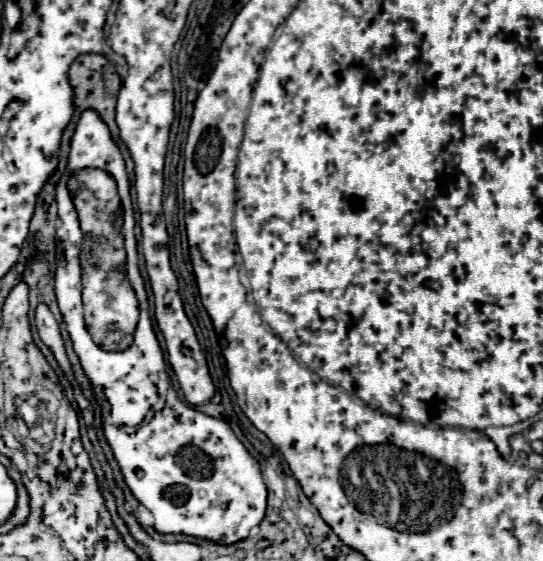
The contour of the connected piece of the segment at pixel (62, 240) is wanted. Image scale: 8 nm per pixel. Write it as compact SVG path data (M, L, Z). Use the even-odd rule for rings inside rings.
M92 110L82 112L82 116L76 124L74 136L70 140L68 164L66 164L66 170L60 178L60 182L56 184L56 202L58 202L58 218L62 224L56 230L56 276L54 276L56 284L54 284L54 292L56 292L60 312L64 316L64 322L68 326L68 334L72 338L74 352L78 354L80 366L92 384L94 398L102 408L100 412L102 412L104 436L106 436L106 440L112 448L112 454L120 466L126 486L130 488L134 498L154 514L154 530L160 534L186 534L186 536L210 540L216 544L236 544L240 540L246 540L250 536L250 530L262 522L264 510L266 510L266 484L260 474L260 464L248 454L244 444L236 438L236 434L232 432L232 428L226 422L222 422L218 418L208 418L206 414L200 414L196 408L182 402L170 384L170 376L166 374L164 356L160 356L162 348L160 348L154 328L152 328L144 280L138 270L138 250L136 250L136 236L134 236L136 220L134 220L134 210L132 210L132 200L130 200L130 180L128 180L126 164L124 164L124 158L122 158L116 142L112 140L110 128ZM80 168L100 168L100 170L110 172L114 176L122 201L122 235L124 235L127 256L126 277L132 290L136 292L140 309L134 342L122 352L107 352L102 348L96 348L96 344L92 344L92 338L88 336L84 321L80 265L83 234L78 226L78 214L72 208L72 198L68 196L68 190L66 190L66 182L68 182L70 174L74 174Z

